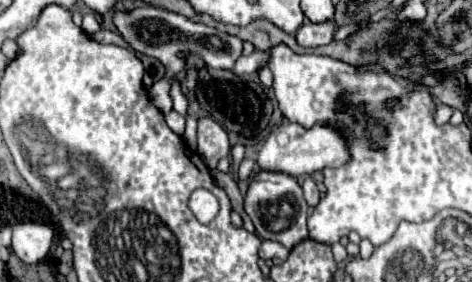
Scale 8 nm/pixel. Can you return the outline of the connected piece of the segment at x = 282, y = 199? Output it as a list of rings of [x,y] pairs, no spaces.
[[[258,172],[248,186],[246,192],[246,212],[252,218],[256,226],[256,234],[264,240],[278,240],[288,250],[294,248],[294,244],[308,238],[306,218],[308,218],[308,204],[302,196],[300,184],[286,174],[280,172]]]

